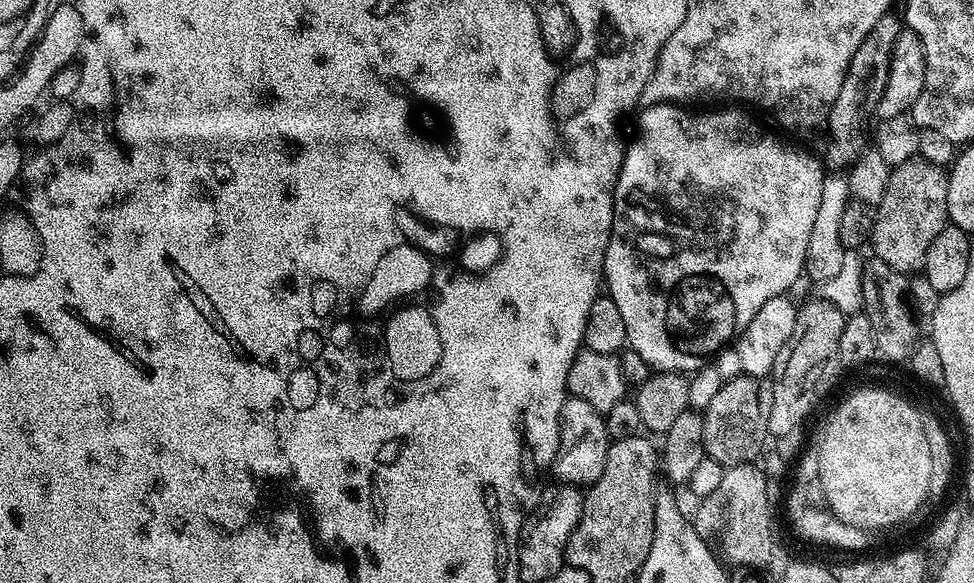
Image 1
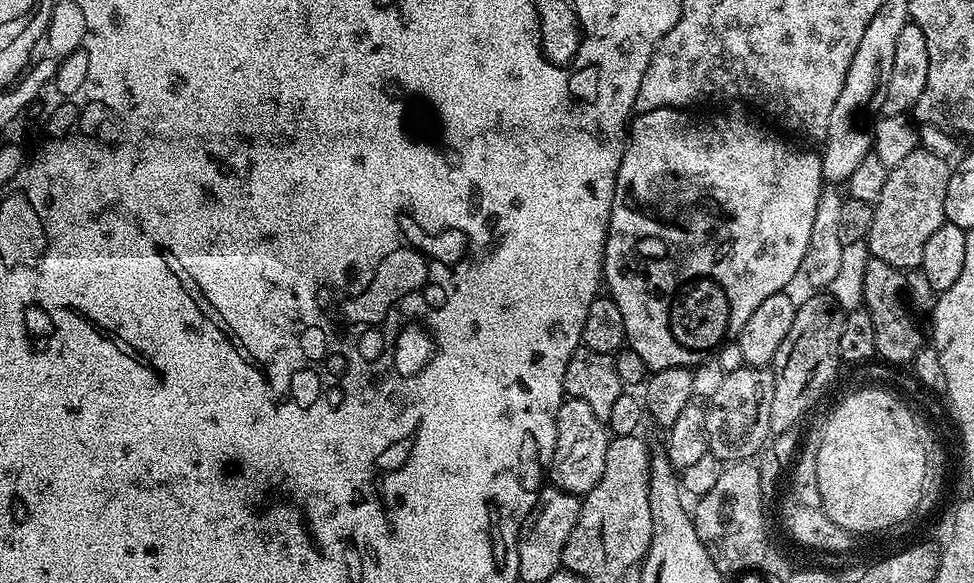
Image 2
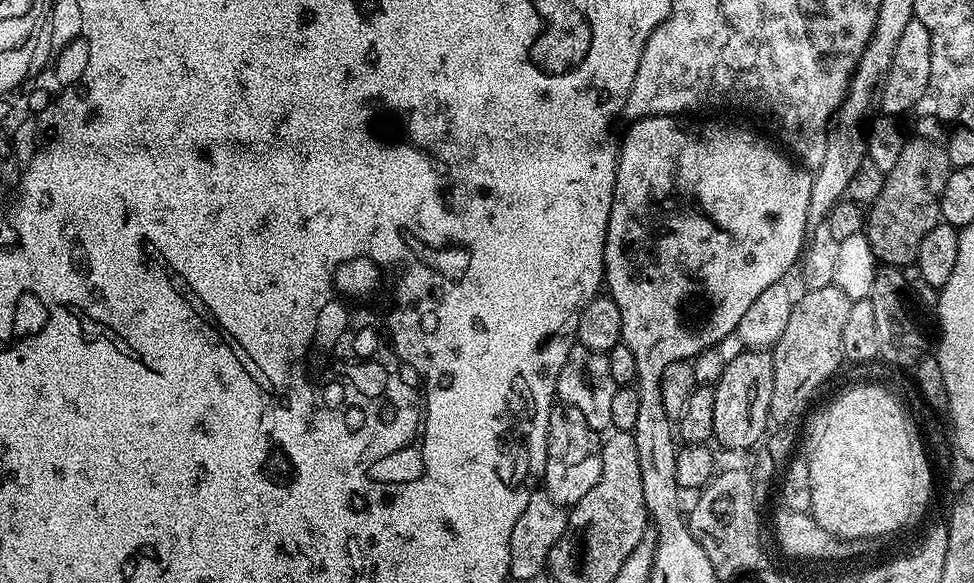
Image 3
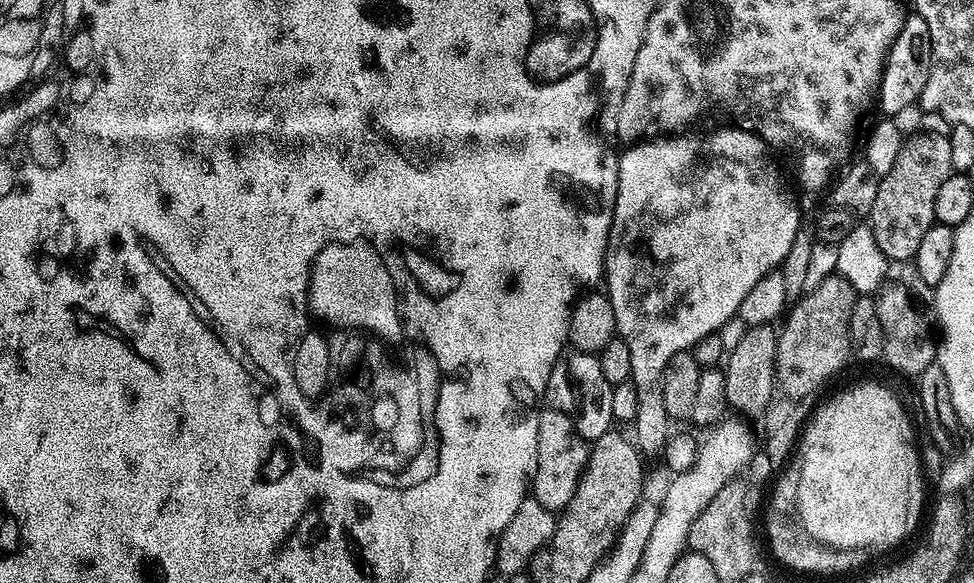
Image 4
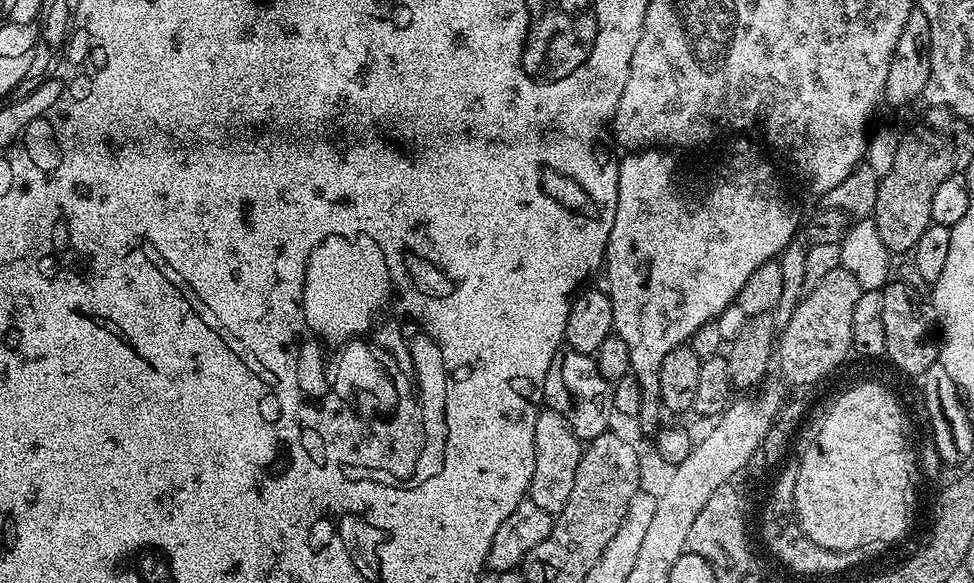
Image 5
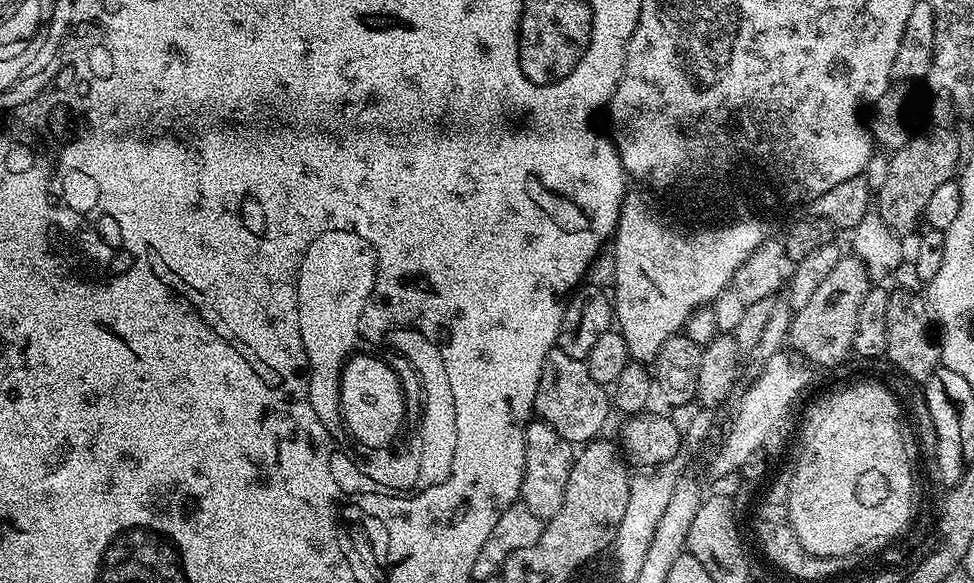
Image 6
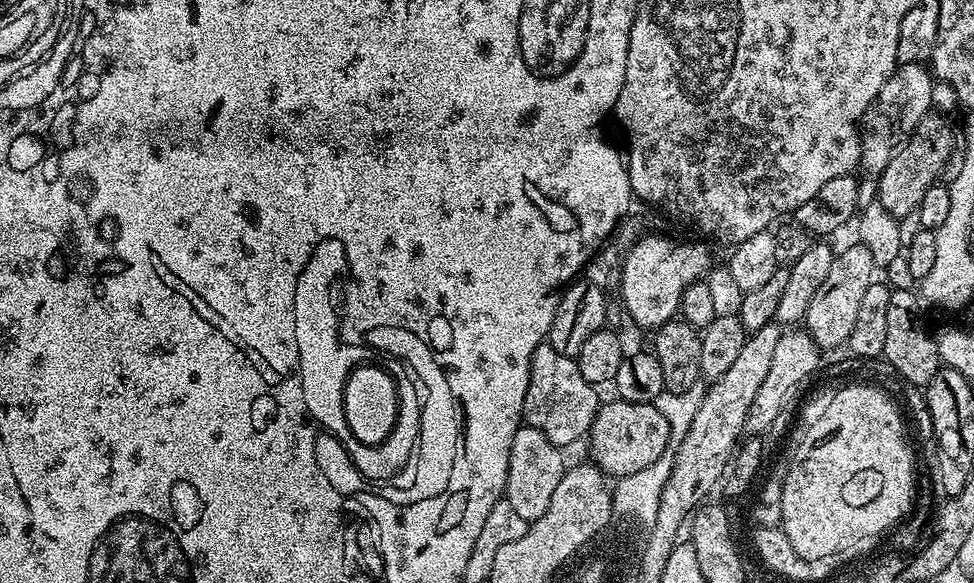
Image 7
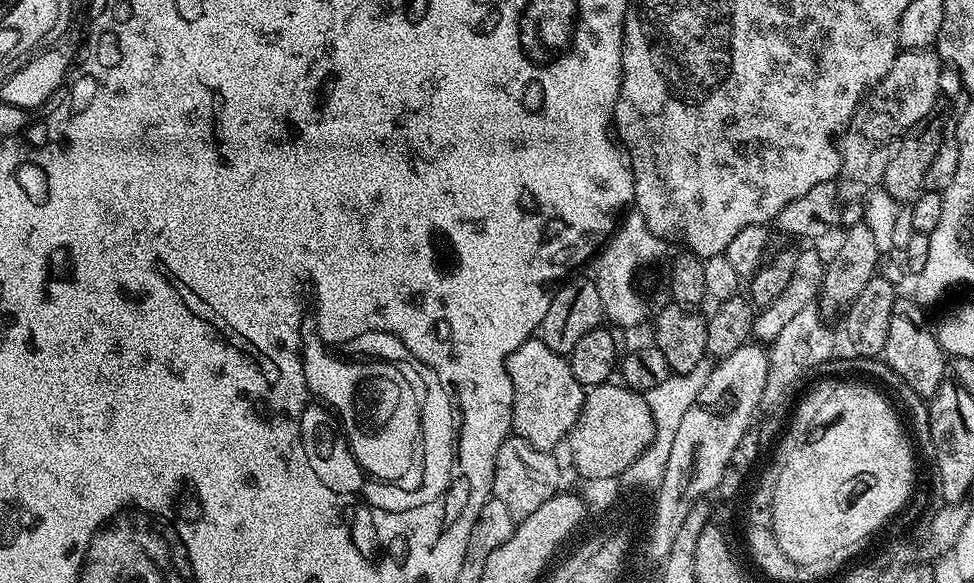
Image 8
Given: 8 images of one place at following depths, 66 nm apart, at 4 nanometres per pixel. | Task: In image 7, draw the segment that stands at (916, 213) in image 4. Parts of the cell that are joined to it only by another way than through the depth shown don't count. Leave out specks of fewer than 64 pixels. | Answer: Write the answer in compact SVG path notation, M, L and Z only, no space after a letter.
M929 112L919 120L909 135L892 153L886 170L881 172L876 185L878 202L891 216L897 218L911 217L916 207L922 202L926 190L937 183L938 177L944 168L944 163L956 149L954 132L951 126L944 120L941 113Z

